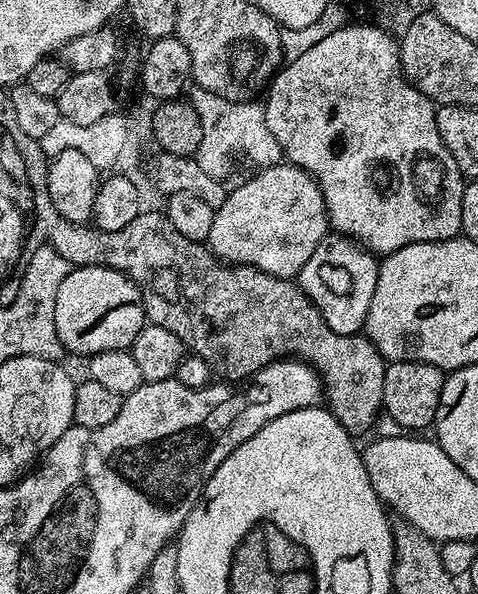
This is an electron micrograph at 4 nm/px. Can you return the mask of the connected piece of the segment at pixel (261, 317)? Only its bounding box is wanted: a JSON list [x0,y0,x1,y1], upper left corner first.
[75,211,386,435]

